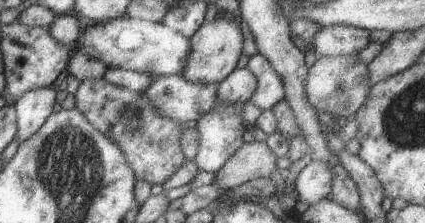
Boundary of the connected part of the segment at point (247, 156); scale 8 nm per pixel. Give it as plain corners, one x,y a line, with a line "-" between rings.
265,141
244,143
227,159
219,171
215,171
213,185
219,189
233,189
254,179
271,177
277,185
277,196
285,189
285,175
276,163
277,157

